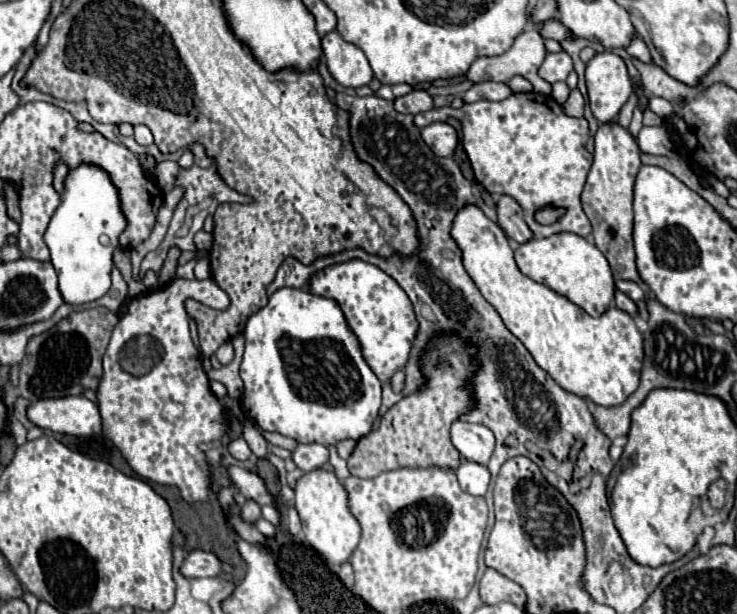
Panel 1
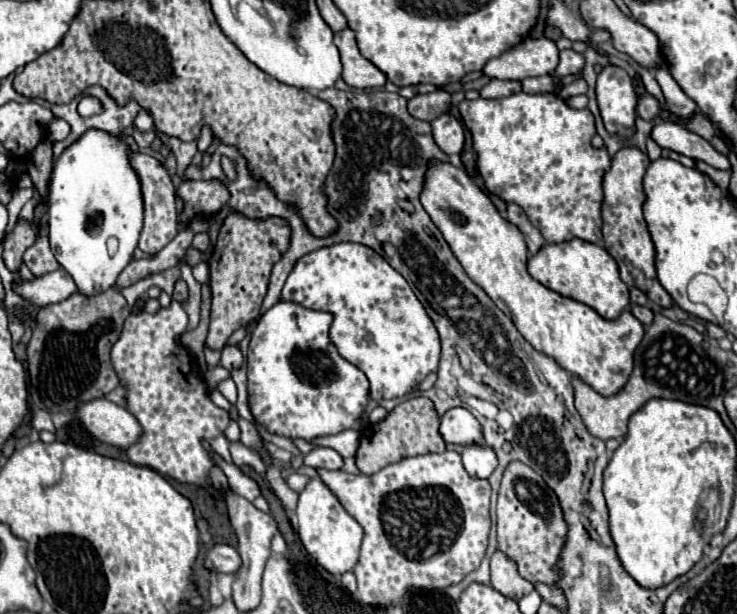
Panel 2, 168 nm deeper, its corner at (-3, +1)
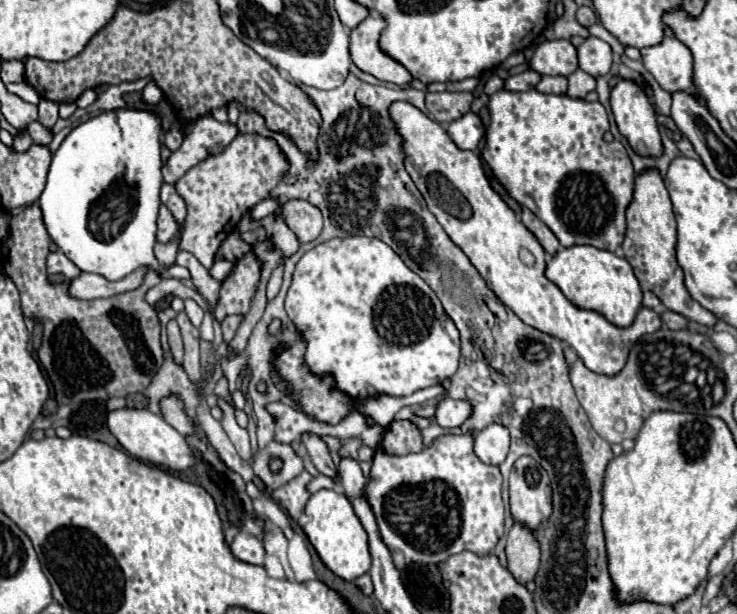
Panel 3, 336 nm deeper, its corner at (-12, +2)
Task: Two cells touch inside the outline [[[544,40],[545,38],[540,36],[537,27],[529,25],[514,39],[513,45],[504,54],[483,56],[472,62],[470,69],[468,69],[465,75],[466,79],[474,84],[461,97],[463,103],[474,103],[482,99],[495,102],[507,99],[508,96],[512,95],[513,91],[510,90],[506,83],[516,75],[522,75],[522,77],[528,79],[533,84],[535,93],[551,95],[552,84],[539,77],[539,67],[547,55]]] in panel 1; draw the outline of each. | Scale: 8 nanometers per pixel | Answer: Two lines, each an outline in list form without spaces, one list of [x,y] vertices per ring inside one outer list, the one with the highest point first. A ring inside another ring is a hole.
[[[527,26],[524,31],[514,39],[514,43],[507,49],[504,54],[498,56],[483,56],[472,62],[470,69],[465,73],[466,79],[472,83],[480,83],[483,81],[496,81],[507,83],[516,75],[522,75],[533,84],[534,92],[541,95],[551,95],[552,84],[539,77],[539,67],[542,65],[547,55],[545,38],[540,36],[536,26]]]
[[[483,81],[475,83],[463,94],[461,99],[463,103],[474,103],[487,99],[487,101],[503,101],[508,96],[512,95],[513,91],[506,83],[496,81]]]

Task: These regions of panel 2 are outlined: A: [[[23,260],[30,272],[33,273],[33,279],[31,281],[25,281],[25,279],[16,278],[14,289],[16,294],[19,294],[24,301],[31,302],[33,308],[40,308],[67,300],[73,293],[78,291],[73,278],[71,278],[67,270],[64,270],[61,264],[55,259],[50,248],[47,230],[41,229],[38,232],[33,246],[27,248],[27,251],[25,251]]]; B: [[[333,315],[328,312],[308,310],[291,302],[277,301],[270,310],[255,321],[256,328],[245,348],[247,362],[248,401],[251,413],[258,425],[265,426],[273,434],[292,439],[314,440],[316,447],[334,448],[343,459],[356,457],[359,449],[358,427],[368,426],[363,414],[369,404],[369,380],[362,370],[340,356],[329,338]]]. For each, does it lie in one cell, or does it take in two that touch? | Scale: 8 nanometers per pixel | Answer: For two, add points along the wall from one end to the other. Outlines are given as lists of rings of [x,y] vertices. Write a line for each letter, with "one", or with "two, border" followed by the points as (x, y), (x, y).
A: two, border (61, 268), (59, 267), (33, 278)
B: two, border (357, 429), (343, 430), (313, 439)

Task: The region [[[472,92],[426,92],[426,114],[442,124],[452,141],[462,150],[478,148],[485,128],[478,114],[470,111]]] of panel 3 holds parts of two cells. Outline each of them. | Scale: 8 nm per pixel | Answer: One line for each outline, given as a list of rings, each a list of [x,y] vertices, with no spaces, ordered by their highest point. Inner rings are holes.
[[[426,92],[426,114],[443,126],[469,113],[474,95],[472,92]]]
[[[469,111],[459,119],[451,121],[445,126],[446,132],[452,138],[452,141],[462,150],[474,151],[478,148],[485,128],[482,125],[478,114]]]

